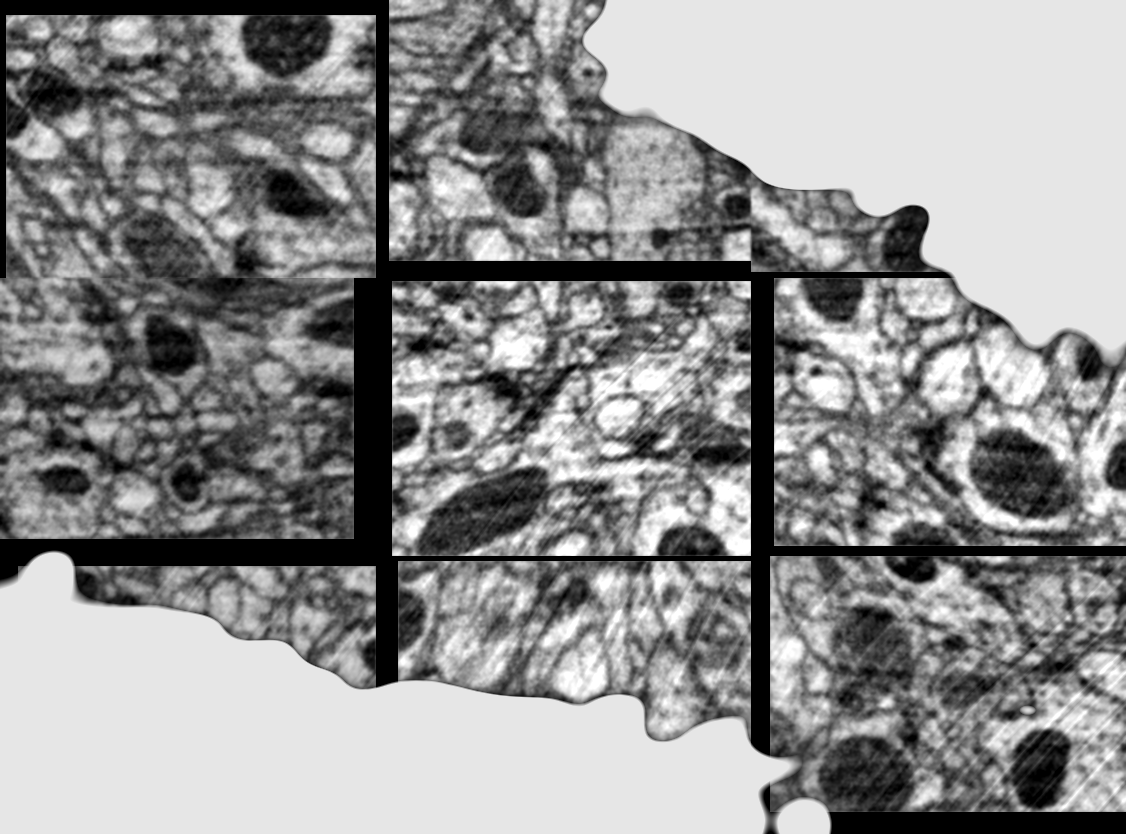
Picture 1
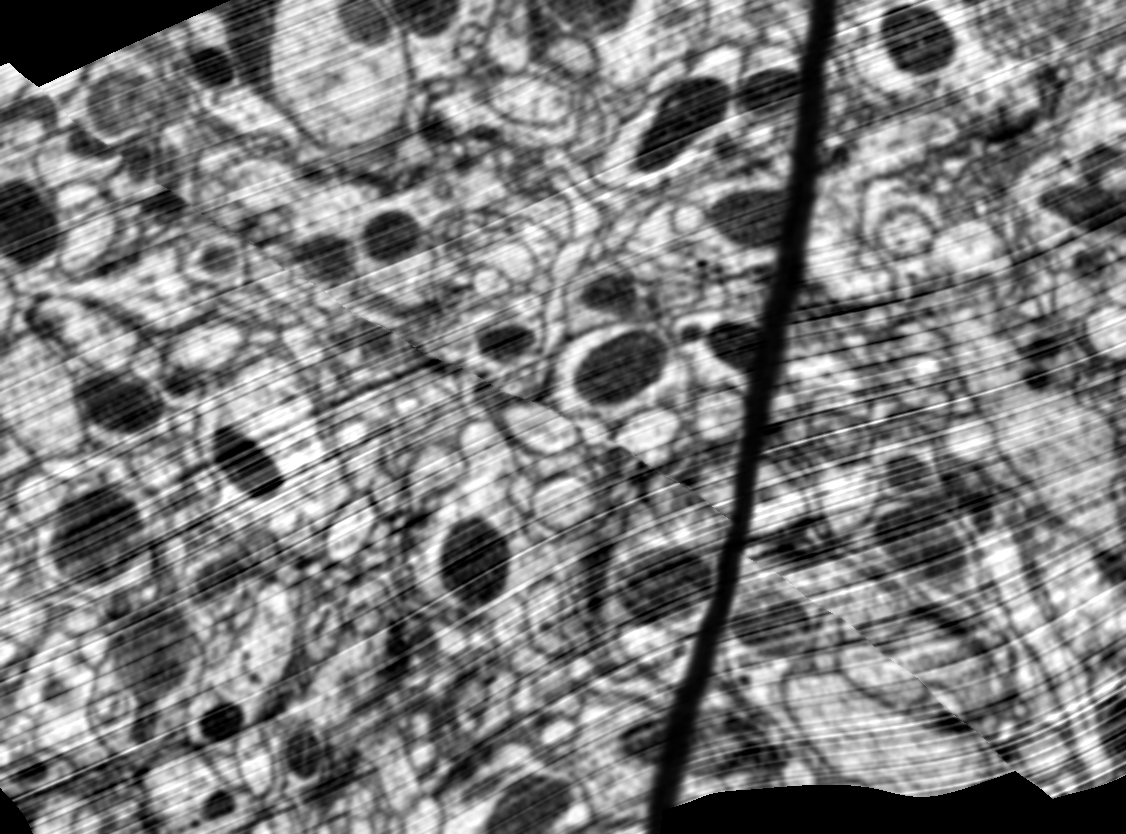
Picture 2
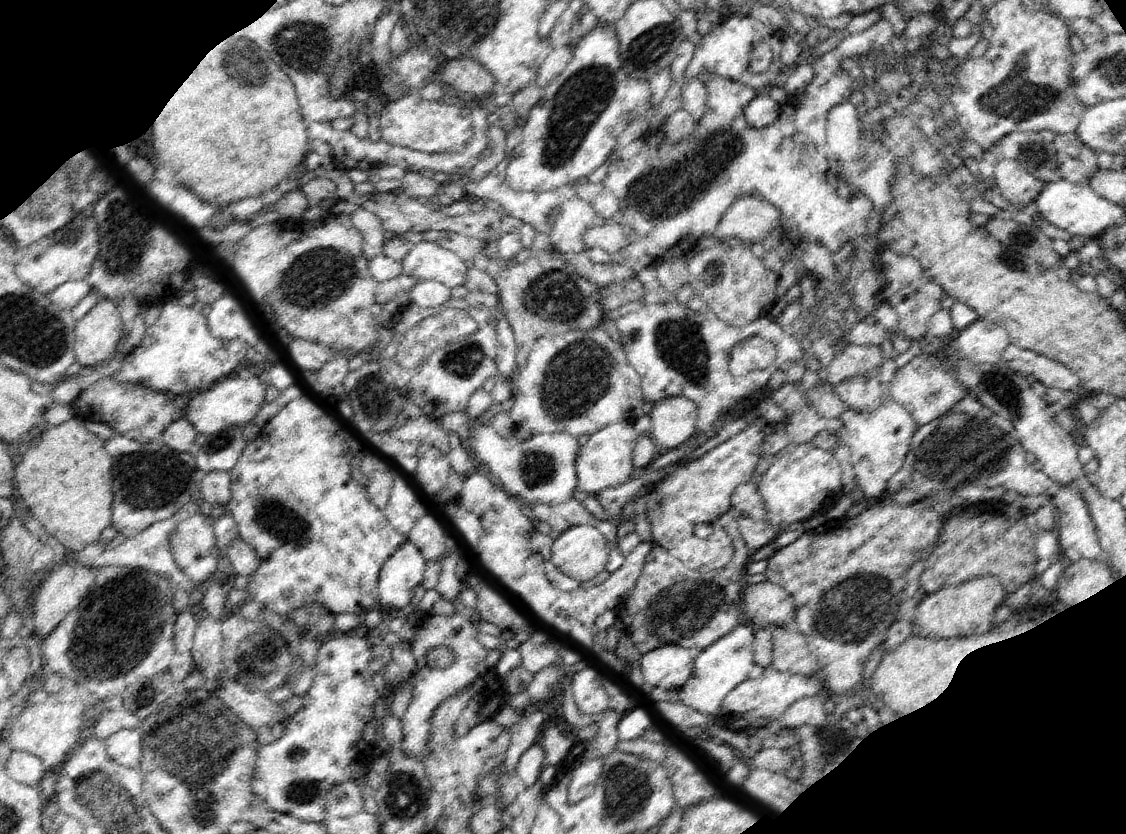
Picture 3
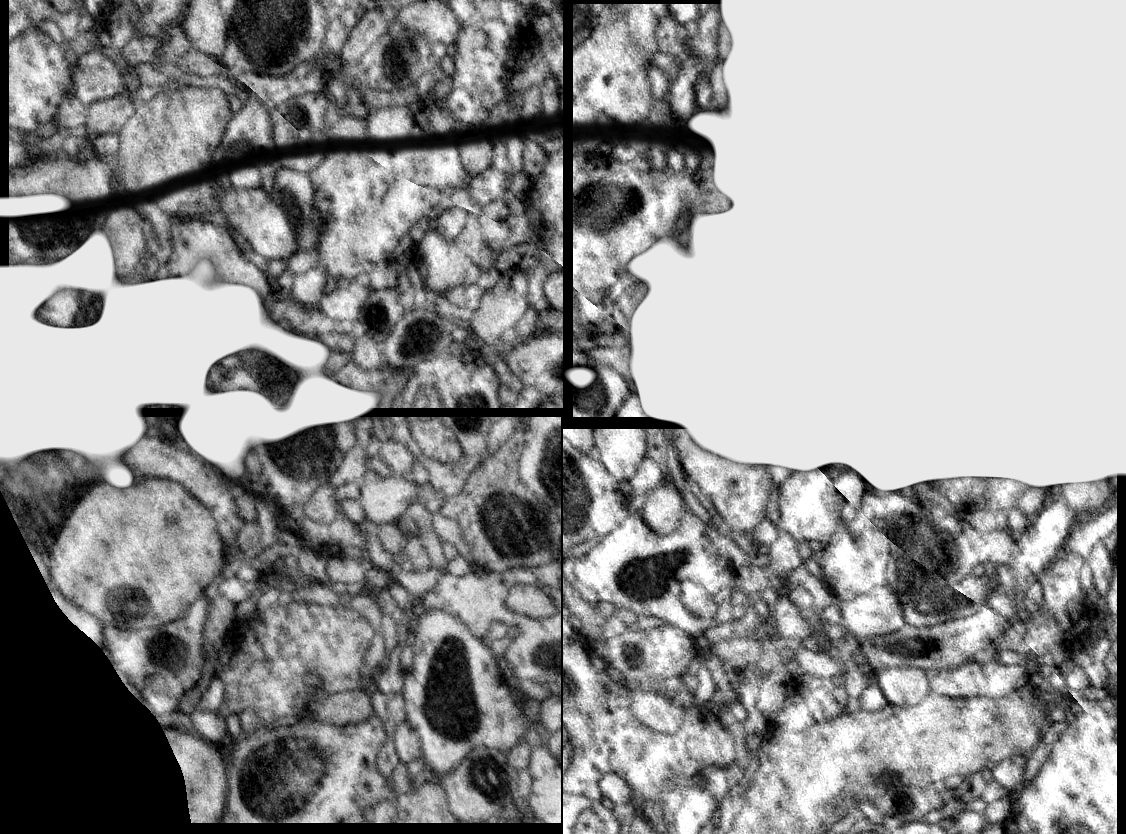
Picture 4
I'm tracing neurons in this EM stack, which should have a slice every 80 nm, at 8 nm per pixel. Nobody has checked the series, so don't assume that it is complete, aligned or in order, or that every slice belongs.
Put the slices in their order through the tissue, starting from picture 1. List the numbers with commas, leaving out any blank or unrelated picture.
1, 2, 3, 4

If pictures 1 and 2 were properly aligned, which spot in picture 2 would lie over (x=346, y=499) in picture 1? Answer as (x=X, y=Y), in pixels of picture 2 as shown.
(x=418, y=658)

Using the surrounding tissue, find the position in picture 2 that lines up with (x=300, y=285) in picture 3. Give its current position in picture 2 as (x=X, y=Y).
(x=373, y=242)

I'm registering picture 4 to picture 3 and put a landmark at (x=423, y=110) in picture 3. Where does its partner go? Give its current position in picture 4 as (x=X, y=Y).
(x=309, y=656)

